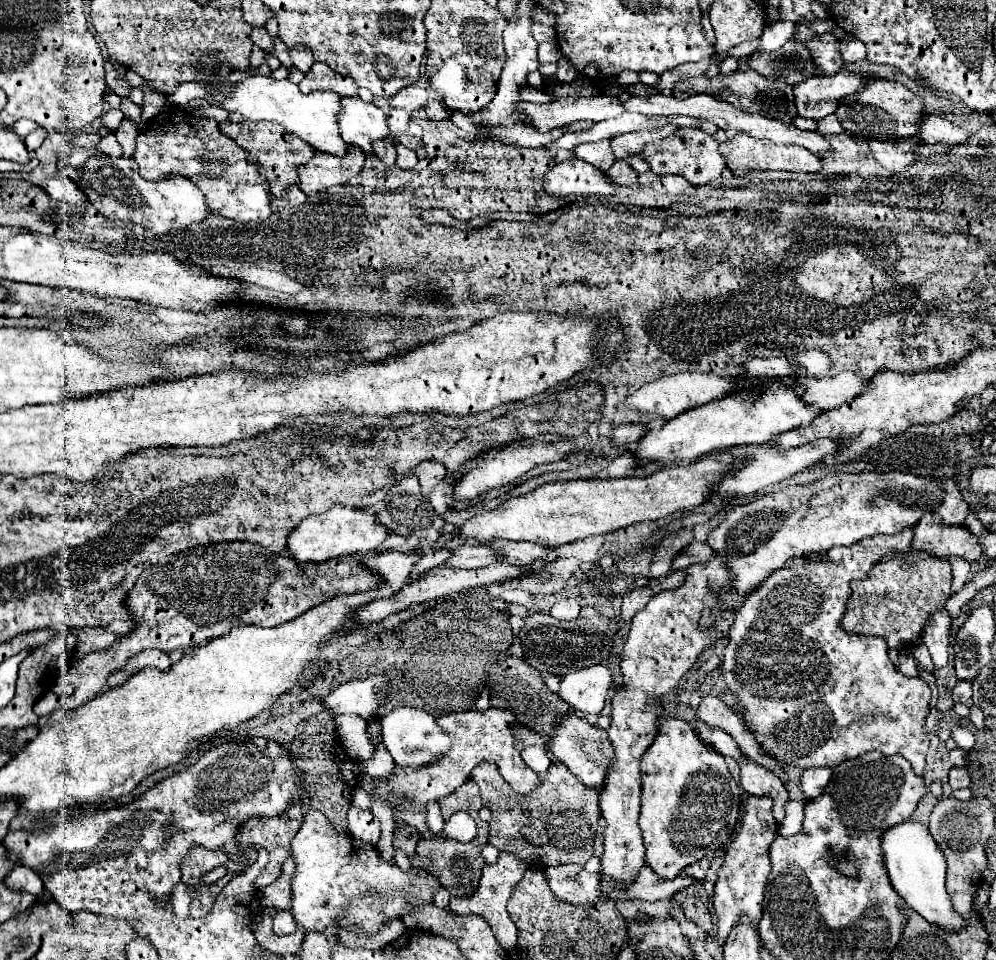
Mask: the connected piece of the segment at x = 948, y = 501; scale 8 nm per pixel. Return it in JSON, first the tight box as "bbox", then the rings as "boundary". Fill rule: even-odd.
{"bbox":[938,478,970,524],"boundary":[[[942,478],[942,484],[946,486],[946,498],[938,508],[938,514],[942,514],[942,520],[948,524],[964,524],[966,516],[970,514],[970,508],[966,504],[966,500],[962,498],[958,486],[952,480]]]}

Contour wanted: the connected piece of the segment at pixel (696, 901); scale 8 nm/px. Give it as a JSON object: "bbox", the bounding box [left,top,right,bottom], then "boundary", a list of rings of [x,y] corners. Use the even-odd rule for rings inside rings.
{"bbox":[674,884,716,932],"boundary":[[[704,884],[680,890],[678,894],[674,894],[674,900],[680,904],[686,918],[698,924],[700,928],[704,928],[706,932],[716,928],[716,920],[712,914],[712,898]]]}

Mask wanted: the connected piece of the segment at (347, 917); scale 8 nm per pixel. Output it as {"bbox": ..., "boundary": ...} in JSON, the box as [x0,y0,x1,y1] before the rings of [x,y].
{"bbox":[290,810,442,934],"boundary":[[[306,810],[304,818],[306,818],[306,822],[302,824],[300,832],[294,836],[291,842],[291,858],[296,864],[296,874],[294,874],[291,884],[292,906],[290,906],[290,912],[292,912],[294,920],[298,922],[298,926],[302,926],[302,928],[306,928],[306,930],[324,930],[324,928],[330,926],[330,924],[338,924],[340,928],[350,928],[350,930],[352,930],[352,928],[360,928],[360,930],[366,932],[366,934],[376,934],[378,928],[386,924],[386,920],[402,918],[404,914],[414,912],[414,908],[424,906],[424,904],[430,904],[432,898],[434,898],[434,894],[442,888],[438,876],[430,874],[428,870],[424,870],[424,868],[412,868],[410,872],[404,872],[404,870],[400,870],[396,864],[388,864],[388,862],[384,862],[384,860],[380,858],[380,852],[376,850],[376,846],[372,846],[372,844],[368,844],[368,842],[358,842],[358,840],[352,838],[350,834],[340,834],[340,832],[336,832],[336,828],[328,822],[328,818],[326,818],[322,812],[318,812],[318,810]]]}

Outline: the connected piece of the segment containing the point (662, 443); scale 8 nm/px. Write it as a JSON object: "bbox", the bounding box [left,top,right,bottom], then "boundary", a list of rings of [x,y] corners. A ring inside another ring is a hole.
{"bbox":[636,358,818,464],"boundary":[[[752,358],[744,364],[746,374],[740,376],[742,382],[734,392],[722,400],[714,400],[706,406],[698,406],[682,412],[680,416],[668,420],[664,428],[650,430],[640,442],[636,456],[640,464],[648,462],[666,462],[666,460],[686,460],[694,462],[700,456],[726,450],[732,446],[744,444],[766,444],[774,436],[780,436],[786,430],[794,430],[810,424],[818,416],[812,408],[804,404],[802,398],[794,394],[794,388],[784,384],[784,378],[794,374],[788,368],[786,358]]]}

